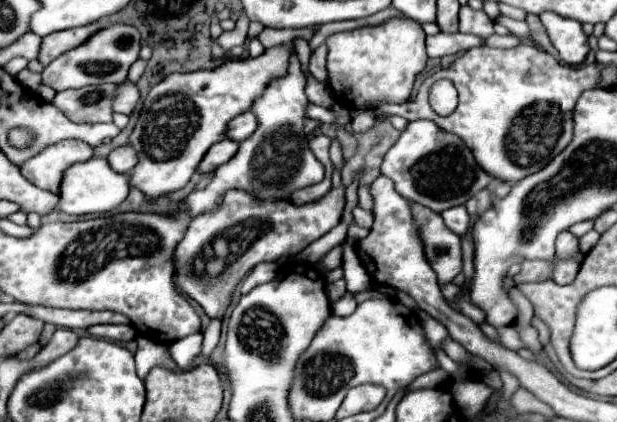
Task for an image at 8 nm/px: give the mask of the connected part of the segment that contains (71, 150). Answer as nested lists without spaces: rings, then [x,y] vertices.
[[[62,140],[50,144],[50,148],[46,146],[40,154],[22,162],[18,168],[22,170],[22,176],[38,188],[58,194],[64,168],[68,168],[74,162],[84,162],[88,158],[92,158],[90,144],[82,140]]]

